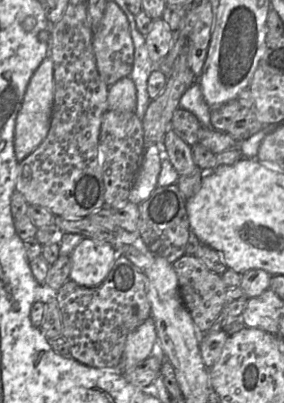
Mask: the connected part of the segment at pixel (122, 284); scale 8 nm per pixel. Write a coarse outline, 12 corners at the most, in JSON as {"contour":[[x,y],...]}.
{"contour":[[123,256],[101,284],[56,300],[70,357],[118,369],[151,316],[147,276]]}

